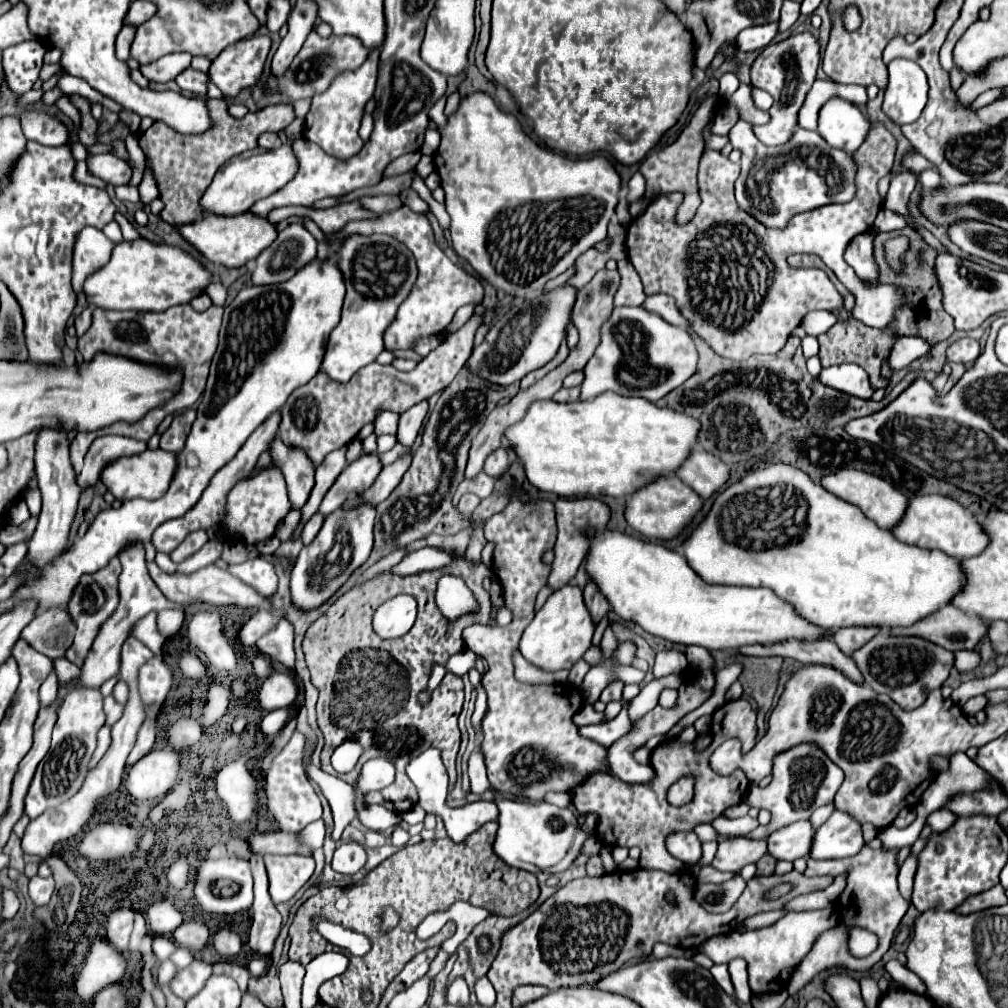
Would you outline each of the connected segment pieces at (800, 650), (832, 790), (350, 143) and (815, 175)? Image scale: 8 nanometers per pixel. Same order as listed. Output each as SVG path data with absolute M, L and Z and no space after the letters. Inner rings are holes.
M785 641L785 645L761 645L744 646L739 653L745 656L765 657L765 655L781 655L781 657L793 657L807 665L829 665L837 671L841 671L847 679L851 679L857 685L863 685L865 679L861 671L857 669L855 661L851 657L845 657L835 641L805 641L805 645L799 645L797 641Z
M811 741L795 745L795 747L779 753L773 759L773 781L765 789L761 789L761 787L749 789L749 793L743 799L751 807L767 809L771 813L771 821L767 825L759 825L753 833L744 836L749 839L766 838L769 833L775 833L799 819L809 819L817 807L833 801L837 789L843 783L843 777L845 775L827 757L827 753Z
M375 49L369 53L367 61L357 71L341 73L341 77L335 77L331 89L313 97L311 109L305 119L303 135L305 139L317 143L327 155L337 159L349 159L363 147L363 139L359 137L359 127L365 113L365 105L375 93L377 63L379 63L379 51Z
M737 121L729 139L733 149L741 151L741 175L735 183L737 203L769 229L785 229L795 213L831 203L847 203L857 193L857 161L853 155L829 147L817 131L797 129L793 141L781 147L767 147L753 135L747 121Z

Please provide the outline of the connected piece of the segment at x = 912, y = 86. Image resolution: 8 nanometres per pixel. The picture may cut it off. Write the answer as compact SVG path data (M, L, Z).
M893 59L889 63L883 113L897 125L917 121L927 103L927 89L927 77L921 67L909 59Z

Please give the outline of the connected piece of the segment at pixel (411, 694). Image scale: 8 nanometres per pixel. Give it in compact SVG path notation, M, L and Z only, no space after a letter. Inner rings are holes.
M457 557L457 565L449 569L435 569L435 571L421 571L409 577L377 577L361 587L353 587L349 593L339 597L307 631L303 641L303 651L307 659L307 667L311 671L311 681L319 689L317 701L317 723L325 735L325 747L321 753L321 769L343 779L353 781L359 767L351 773L337 773L331 767L331 755L335 747L339 747L345 739L355 739L361 743L365 755L395 755L395 783L389 787L371 793L371 803L381 803L387 809L395 809L395 813L409 811L417 805L419 795L413 787L411 779L407 777L407 763L411 755L417 751L425 751L429 747L437 747L443 755L445 769L449 773L449 789L457 783L455 759L461 743L461 733L457 727L457 717L463 705L463 681L455 673L447 673L439 687L433 691L431 701L421 707L417 703L419 691L427 687L431 677L431 667L435 663L445 665L453 653L463 651L465 643L461 637L463 623L449 621L443 617L439 607L435 605L435 589L437 581L443 575L457 575L461 577L467 587L473 591L479 611L481 611L481 625L489 623L491 613L491 599L489 593L483 589L483 579L493 577L493 572L484 563L479 562L473 567L467 559ZM391 591L409 593L417 597L419 603L419 617L413 629L399 637L399 639L381 639L373 631L373 607L379 607L391 597Z

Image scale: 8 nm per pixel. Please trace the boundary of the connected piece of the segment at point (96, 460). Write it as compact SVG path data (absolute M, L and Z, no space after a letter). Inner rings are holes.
M113 435L99 437L89 447L89 453L85 455L85 467L77 475L79 489L85 491L87 487L93 487L95 483L99 483L101 473L103 473L101 469L105 469L109 463L117 461L119 457L139 455L145 449L147 449L147 443L143 443L143 441L133 441L133 439L125 439L125 437L113 437Z

